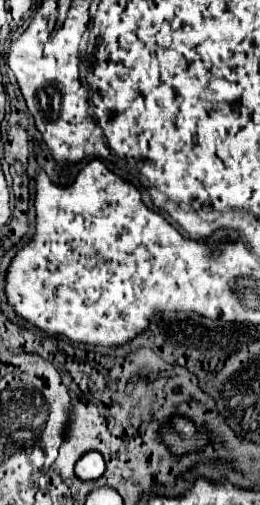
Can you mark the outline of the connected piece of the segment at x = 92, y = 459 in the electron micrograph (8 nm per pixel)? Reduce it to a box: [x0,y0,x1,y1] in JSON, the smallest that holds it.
[75,450,105,480]

